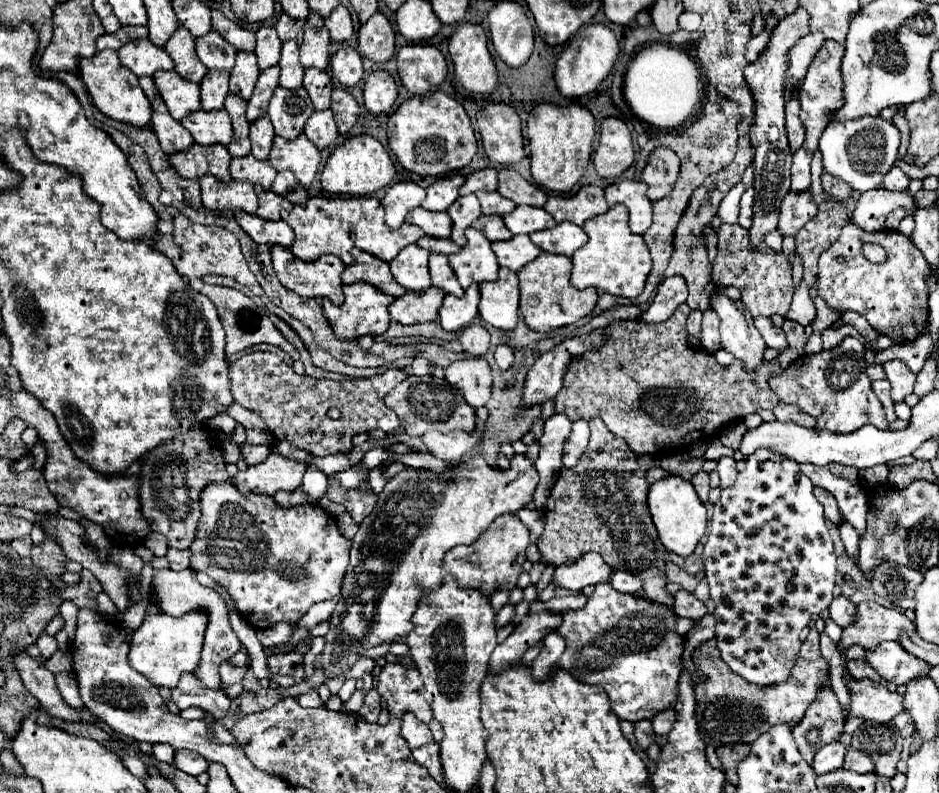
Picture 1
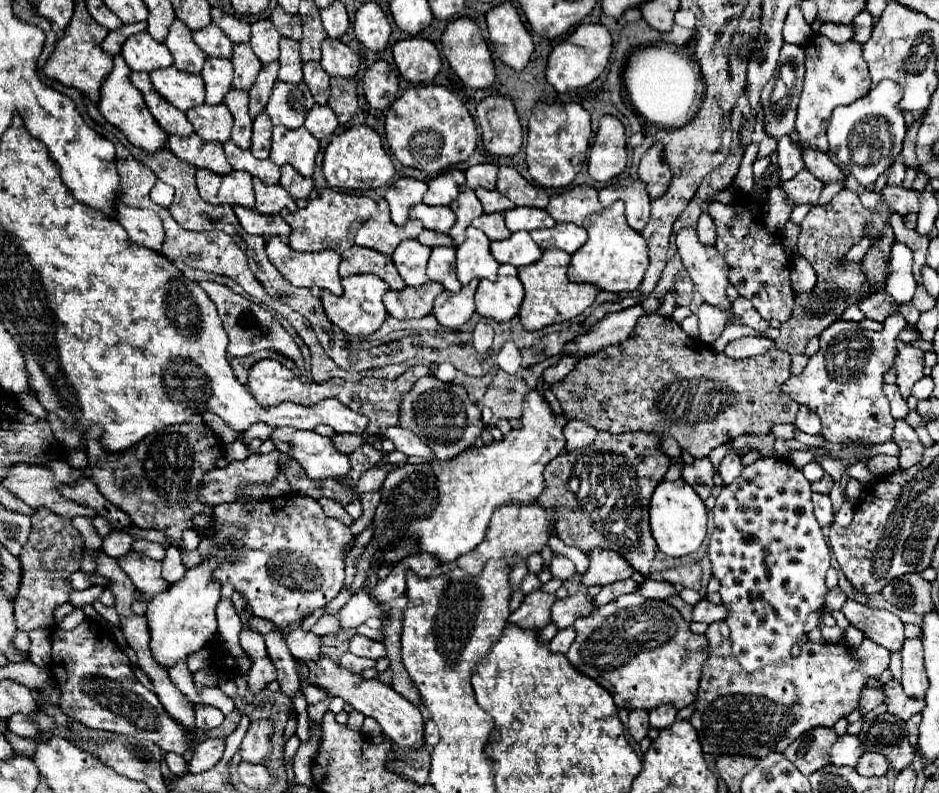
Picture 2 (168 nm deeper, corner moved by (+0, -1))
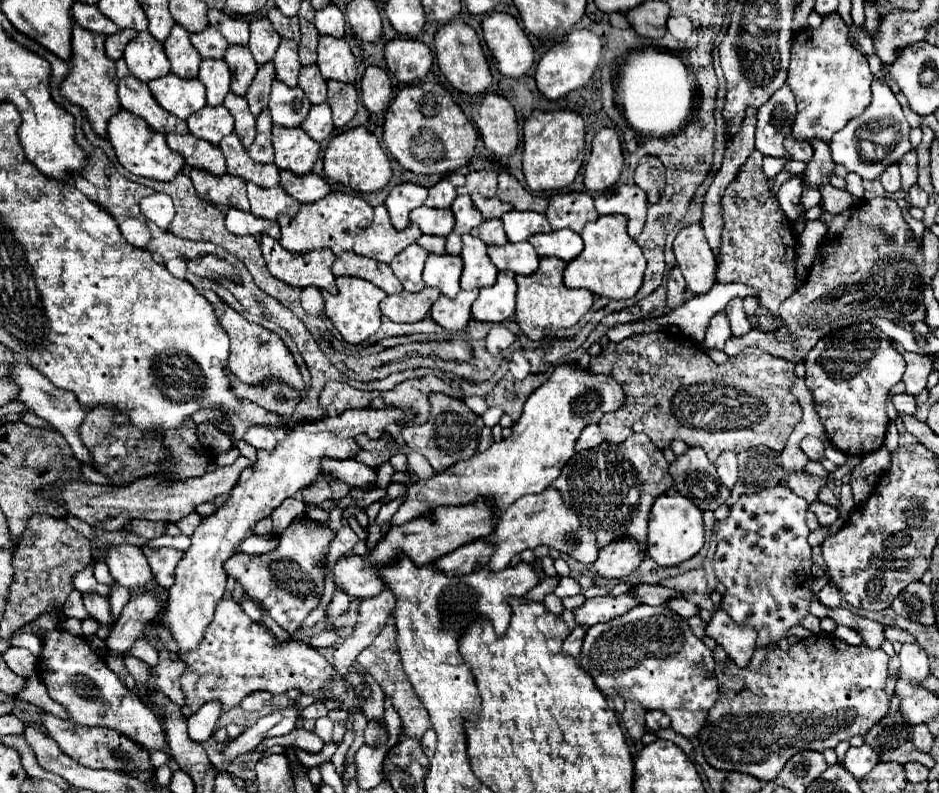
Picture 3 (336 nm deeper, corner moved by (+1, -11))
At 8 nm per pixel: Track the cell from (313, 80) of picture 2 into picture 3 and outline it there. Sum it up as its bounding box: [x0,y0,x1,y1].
[298,65,326,105]

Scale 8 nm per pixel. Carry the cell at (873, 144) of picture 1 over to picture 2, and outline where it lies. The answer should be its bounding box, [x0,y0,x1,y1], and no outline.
[827,79,907,185]

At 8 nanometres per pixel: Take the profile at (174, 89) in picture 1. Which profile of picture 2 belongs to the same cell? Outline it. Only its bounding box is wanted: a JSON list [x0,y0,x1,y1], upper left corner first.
[151,67,205,111]

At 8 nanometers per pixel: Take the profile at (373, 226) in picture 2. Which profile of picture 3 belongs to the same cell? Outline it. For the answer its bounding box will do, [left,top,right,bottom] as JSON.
[354,205,420,263]

